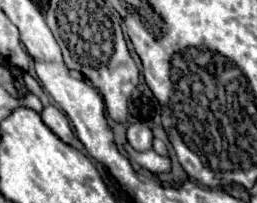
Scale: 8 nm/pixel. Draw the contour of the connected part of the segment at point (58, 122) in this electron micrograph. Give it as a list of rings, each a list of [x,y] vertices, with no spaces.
[[[50,104],[50,106],[46,106],[46,108],[42,110],[42,120],[44,120],[44,124],[46,124],[60,140],[64,140],[66,144],[72,142],[74,132],[72,132],[70,122],[68,122],[68,118],[64,116],[62,110],[58,110],[56,106]]]

